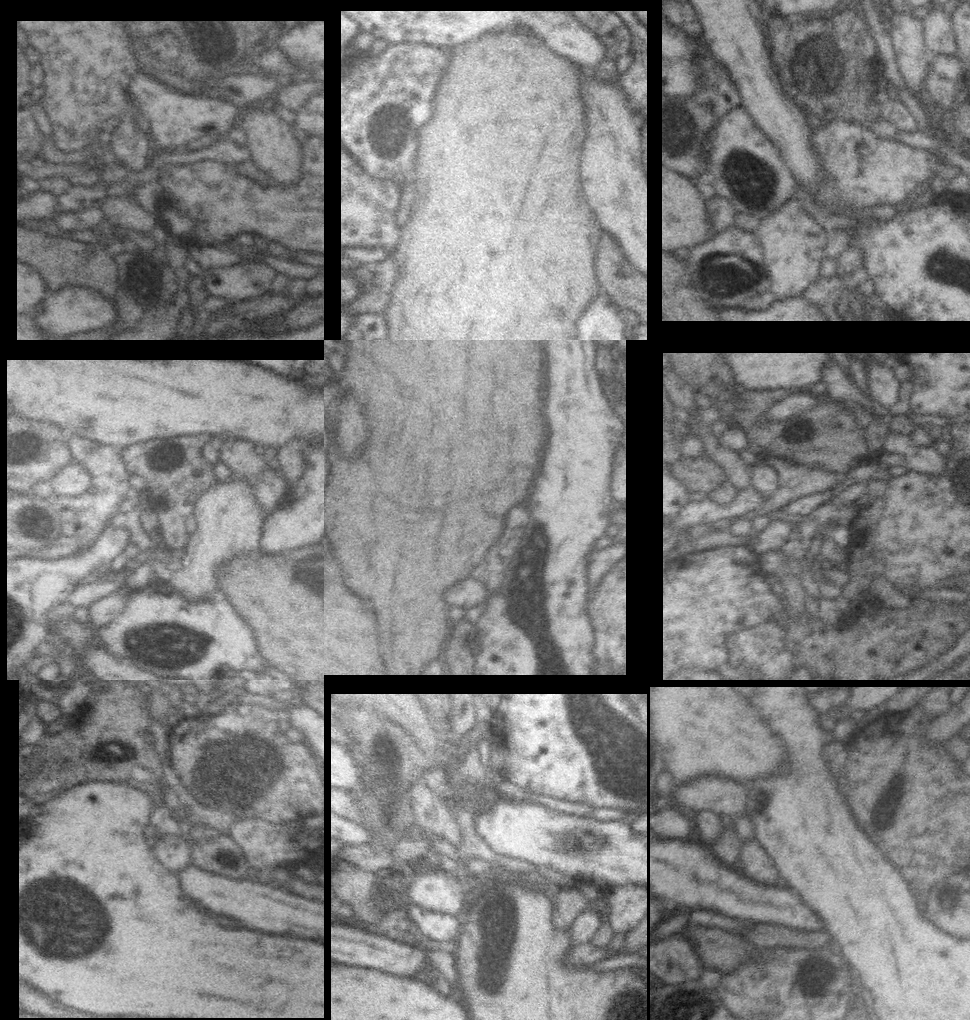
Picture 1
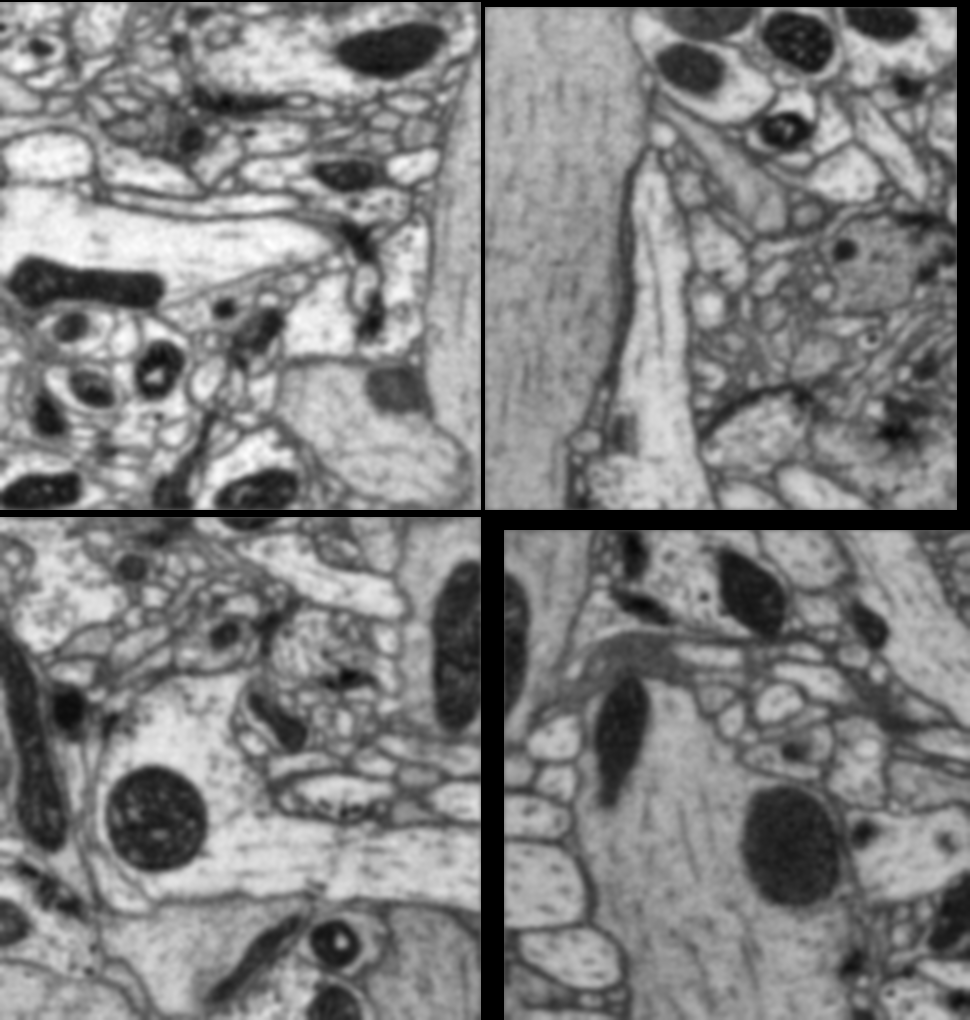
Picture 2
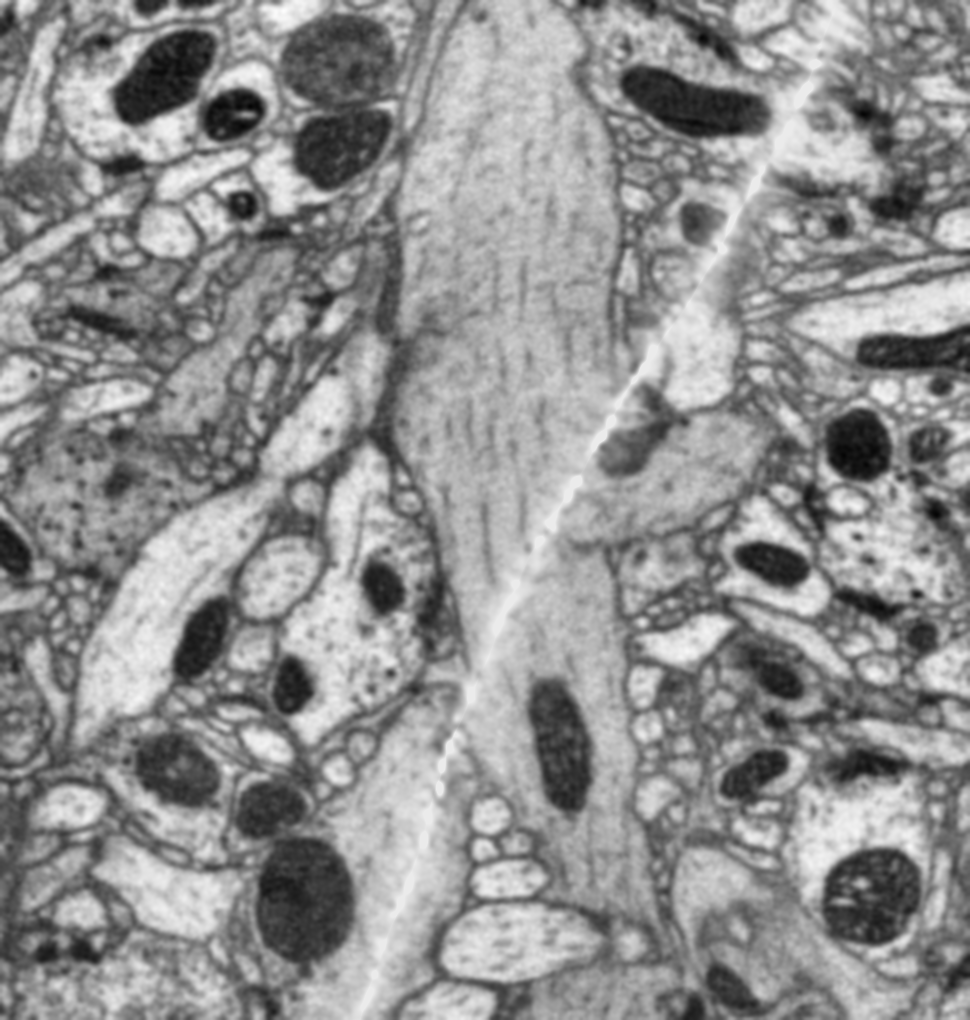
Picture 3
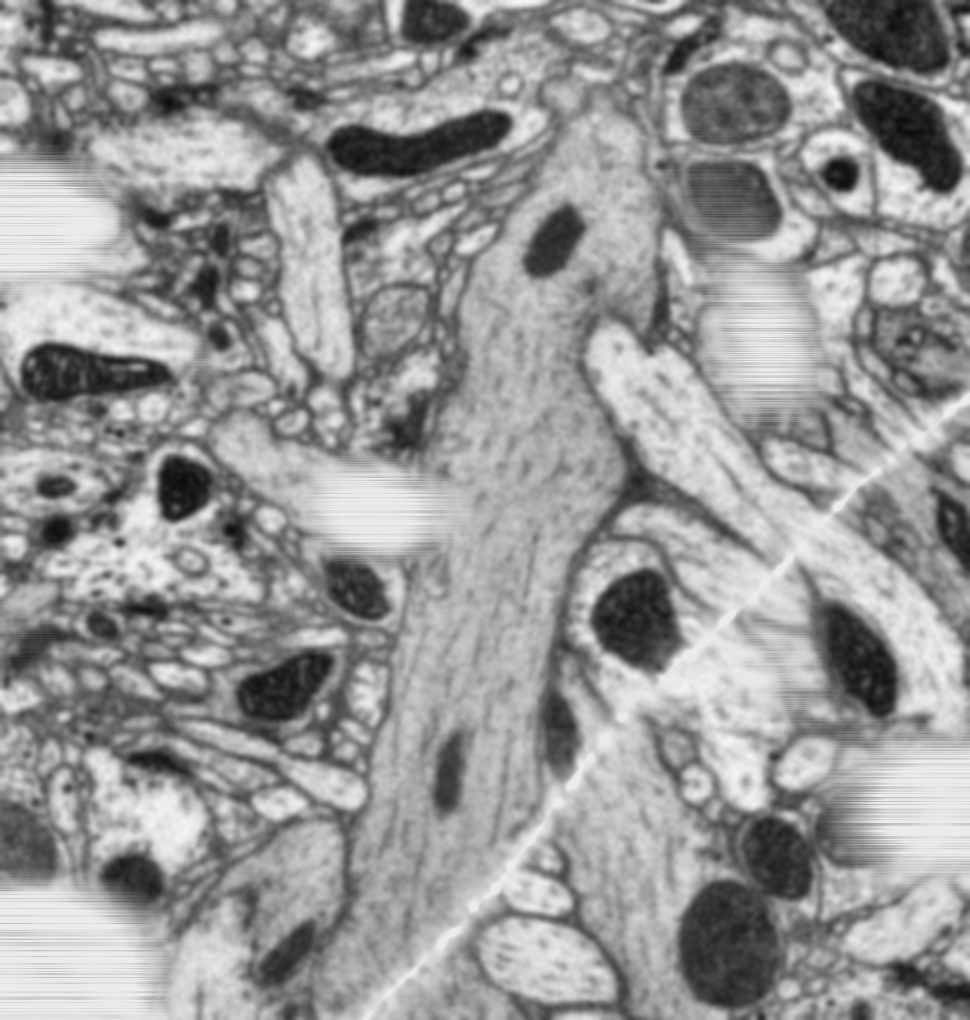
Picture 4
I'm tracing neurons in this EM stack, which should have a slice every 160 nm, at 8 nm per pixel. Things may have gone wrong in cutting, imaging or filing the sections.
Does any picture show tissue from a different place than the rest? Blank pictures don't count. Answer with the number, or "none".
none

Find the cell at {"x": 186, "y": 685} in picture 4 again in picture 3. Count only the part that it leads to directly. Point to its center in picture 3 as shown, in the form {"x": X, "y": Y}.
{"x": 879, "y": 670}

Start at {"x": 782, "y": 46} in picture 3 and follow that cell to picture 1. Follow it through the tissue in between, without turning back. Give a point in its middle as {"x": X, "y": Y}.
{"x": 176, "y": 119}

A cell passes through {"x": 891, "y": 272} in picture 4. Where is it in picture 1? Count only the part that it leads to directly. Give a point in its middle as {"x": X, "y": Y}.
{"x": 793, "y": 360}

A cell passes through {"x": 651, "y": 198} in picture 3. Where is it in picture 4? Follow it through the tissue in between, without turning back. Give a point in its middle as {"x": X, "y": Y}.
{"x": 467, "y": 244}

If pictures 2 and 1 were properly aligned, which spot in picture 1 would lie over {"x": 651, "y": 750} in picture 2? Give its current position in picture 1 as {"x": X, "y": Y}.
{"x": 523, "y": 927}

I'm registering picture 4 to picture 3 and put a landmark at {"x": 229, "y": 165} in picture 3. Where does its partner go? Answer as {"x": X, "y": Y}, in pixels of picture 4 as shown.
{"x": 830, "y": 219}

